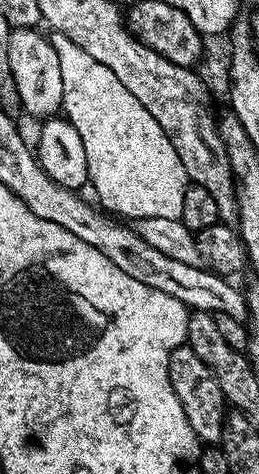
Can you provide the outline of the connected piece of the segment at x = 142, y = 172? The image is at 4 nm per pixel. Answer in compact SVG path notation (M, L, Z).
M55 36L51 43L61 64L61 110L85 144L87 177L90 185L95 185L96 196L103 198L102 209L115 216L128 214L131 220L153 216L179 219L189 179L181 156L177 156L169 136L161 132L161 124L105 64L77 48L73 40Z

